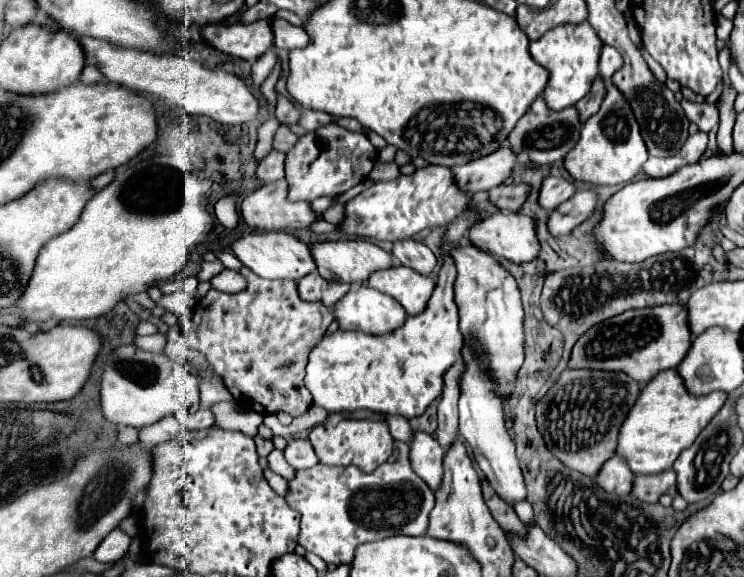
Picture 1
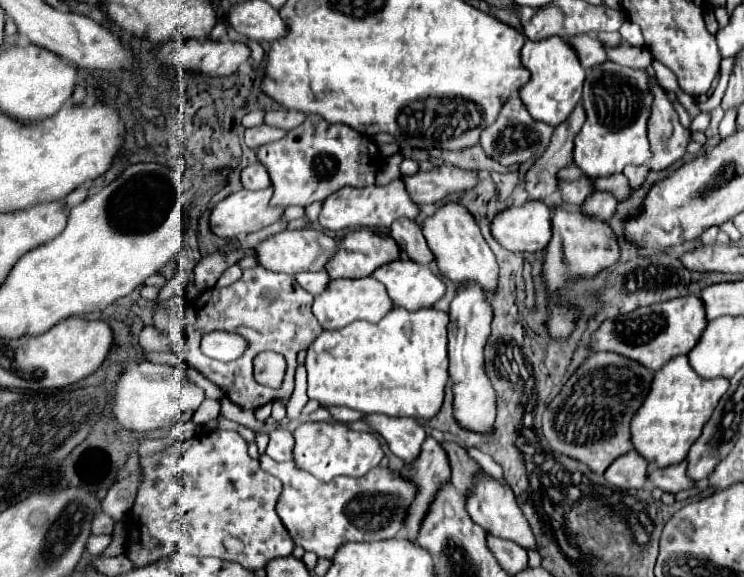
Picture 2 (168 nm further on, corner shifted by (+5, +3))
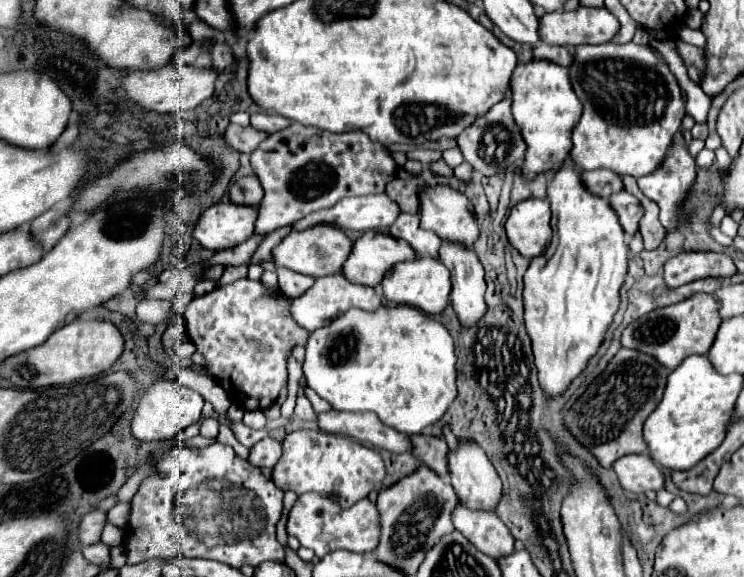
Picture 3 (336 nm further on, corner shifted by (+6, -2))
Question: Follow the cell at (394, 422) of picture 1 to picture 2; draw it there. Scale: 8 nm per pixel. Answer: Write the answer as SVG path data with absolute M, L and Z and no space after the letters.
M324 406L324 408L330 412L332 418L336 418L340 422L354 422L354 420L362 420L364 418L364 414L354 412L350 408L346 408L346 406Z

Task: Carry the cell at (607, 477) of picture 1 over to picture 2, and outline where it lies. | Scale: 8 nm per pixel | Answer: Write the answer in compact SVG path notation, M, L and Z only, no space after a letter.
M630 450L628 454L612 462L604 472L604 476L610 484L618 488L642 488L646 486L648 464L636 450Z

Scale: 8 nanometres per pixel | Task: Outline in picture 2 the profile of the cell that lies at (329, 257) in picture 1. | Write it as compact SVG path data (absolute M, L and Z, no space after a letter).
M372 230L350 232L338 246L334 258L326 264L330 278L364 278L370 276L382 264L396 260L400 256L398 242Z

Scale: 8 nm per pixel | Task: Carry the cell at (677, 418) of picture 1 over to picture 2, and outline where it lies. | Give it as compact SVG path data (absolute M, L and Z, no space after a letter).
M688 356L672 358L662 370L654 374L652 388L630 422L634 448L650 462L660 468L680 464L686 460L690 446L702 434L706 420L710 420L718 400L728 390L728 380L702 380L694 368L690 368Z

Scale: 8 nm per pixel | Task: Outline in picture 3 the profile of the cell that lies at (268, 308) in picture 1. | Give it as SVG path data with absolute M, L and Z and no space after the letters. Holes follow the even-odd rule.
M239 279L225 287L215 287L211 293L205 293L203 297L195 297L187 311L185 311L185 323L191 341L195 343L197 351L205 357L207 369L213 375L213 379L223 387L229 401L239 405L243 411L263 411L275 403L279 397L279 391L287 385L287 359L291 351L297 345L307 345L309 331L297 325L297 321L291 317L291 297L287 297L283 291L269 289L263 281L251 281L251 279ZM267 333L275 335L275 345L267 343Z

